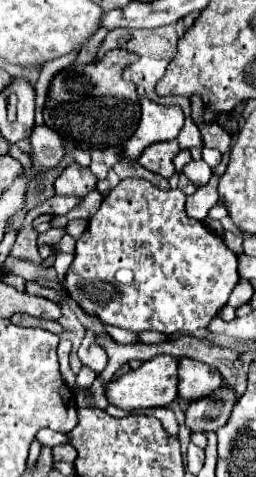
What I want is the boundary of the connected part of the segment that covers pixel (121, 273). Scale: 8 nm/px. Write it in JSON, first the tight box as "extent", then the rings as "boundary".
{"extent":[65,179,239,335],"boundary":[[[123,179],[103,199],[97,213],[89,219],[87,231],[77,241],[75,259],[65,281],[71,299],[103,323],[133,333],[159,331],[165,335],[193,335],[195,331],[205,329],[227,303],[239,281],[237,255],[201,221],[187,217],[185,199],[181,189],[163,191],[145,179]]]}

